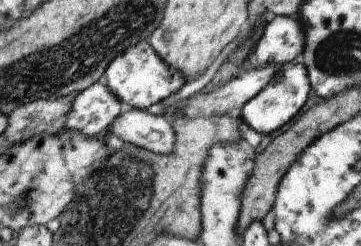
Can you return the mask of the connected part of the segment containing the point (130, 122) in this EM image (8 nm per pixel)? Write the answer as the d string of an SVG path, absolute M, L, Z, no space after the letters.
M125 108L116 116L105 135L116 136L156 154L170 154L176 140L170 118L132 108Z

